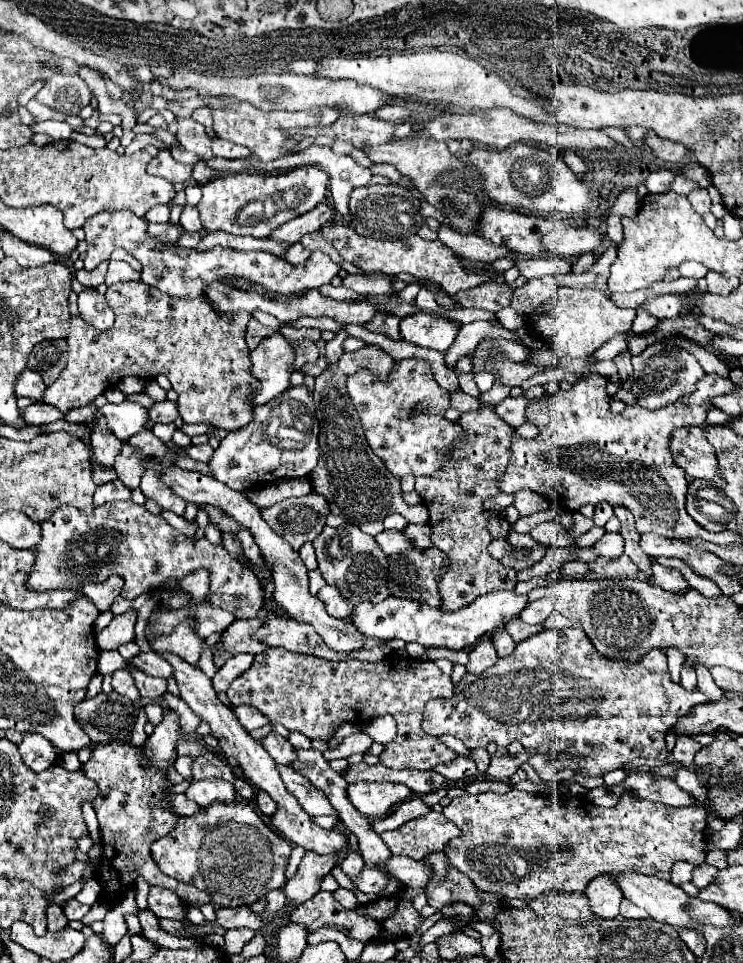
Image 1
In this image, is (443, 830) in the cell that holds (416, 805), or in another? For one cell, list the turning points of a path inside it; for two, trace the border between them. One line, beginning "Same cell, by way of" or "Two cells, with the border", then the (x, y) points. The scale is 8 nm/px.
Two cells, with the border (380, 834), (388, 830), (398, 829), (403, 823), (411, 821), (411, 819), (424, 817), (431, 810)

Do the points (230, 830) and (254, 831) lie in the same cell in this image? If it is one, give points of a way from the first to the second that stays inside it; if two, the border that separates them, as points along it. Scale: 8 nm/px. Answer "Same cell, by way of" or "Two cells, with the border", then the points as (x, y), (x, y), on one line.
Same cell, by way of (242, 831)

